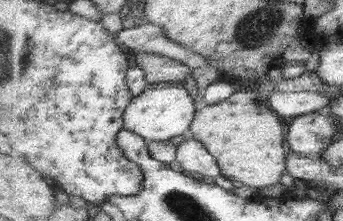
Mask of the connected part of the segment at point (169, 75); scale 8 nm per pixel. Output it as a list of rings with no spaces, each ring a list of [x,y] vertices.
[[[134,53],[133,63],[139,65],[146,72],[149,84],[181,83],[192,74],[193,69],[178,60],[155,53]]]

